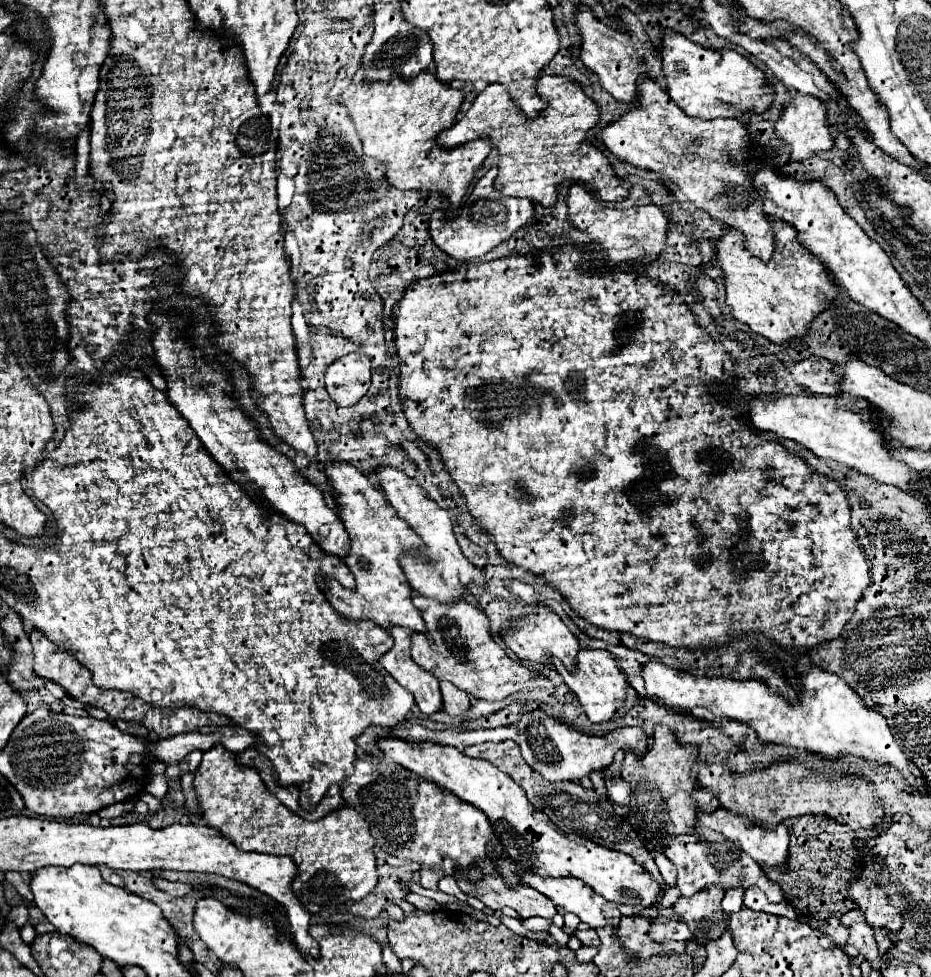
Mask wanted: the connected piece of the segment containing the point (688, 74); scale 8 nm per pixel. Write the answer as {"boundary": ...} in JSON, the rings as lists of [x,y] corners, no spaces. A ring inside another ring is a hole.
{"boundary":[[[663,29],[659,53],[667,95],[689,117],[739,117],[747,111],[761,113],[771,105],[771,89],[763,83],[763,73],[733,49],[705,49],[673,29]]]}

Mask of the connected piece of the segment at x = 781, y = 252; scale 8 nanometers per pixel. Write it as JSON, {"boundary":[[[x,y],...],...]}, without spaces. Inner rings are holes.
{"boundary":[[[769,221],[775,235],[775,251],[769,261],[761,261],[741,247],[737,231],[725,231],[713,241],[713,263],[723,271],[725,303],[737,321],[747,323],[753,333],[765,335],[773,343],[799,341],[807,331],[811,319],[825,309],[837,295],[833,279],[819,261],[797,241],[797,231],[785,221]]]}

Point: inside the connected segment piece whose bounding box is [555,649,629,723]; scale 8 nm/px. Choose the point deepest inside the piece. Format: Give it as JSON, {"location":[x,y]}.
{"location":[599,683]}

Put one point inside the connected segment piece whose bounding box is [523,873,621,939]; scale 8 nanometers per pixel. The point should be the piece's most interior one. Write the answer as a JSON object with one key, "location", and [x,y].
{"location":[573,895]}

